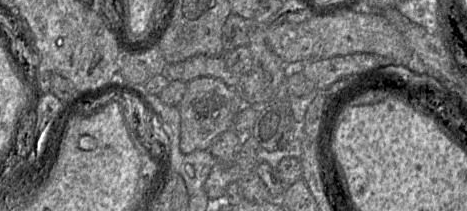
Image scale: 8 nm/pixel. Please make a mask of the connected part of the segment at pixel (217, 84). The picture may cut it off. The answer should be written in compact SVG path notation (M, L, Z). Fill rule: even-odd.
M199 77L187 83L186 92L178 105L181 117L180 150L189 154L196 150L209 150L214 139L233 128L244 102L236 90L215 77Z

